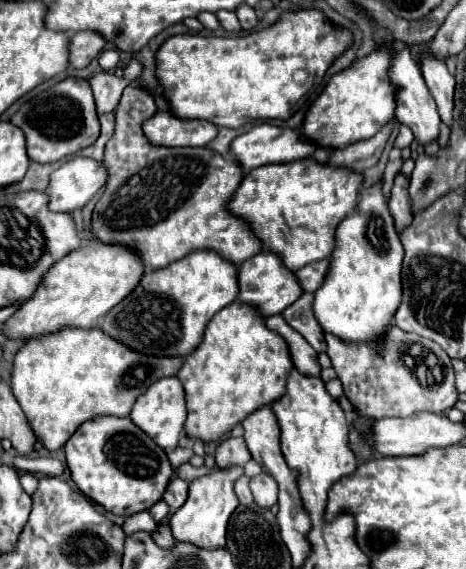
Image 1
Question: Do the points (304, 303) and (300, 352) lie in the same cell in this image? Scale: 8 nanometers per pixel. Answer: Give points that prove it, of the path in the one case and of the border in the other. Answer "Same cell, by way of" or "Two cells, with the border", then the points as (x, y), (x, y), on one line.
Two cells, with the border (280, 315), (291, 328), (294, 328), (309, 342), (317, 354)

